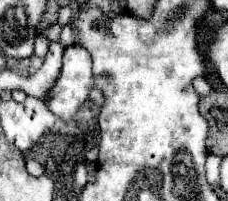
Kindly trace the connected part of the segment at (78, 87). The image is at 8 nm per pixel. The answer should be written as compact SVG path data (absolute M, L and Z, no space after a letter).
M80 45L66 47L62 73L46 99L50 111L60 119L70 121L80 105L88 101L90 89L94 89L90 53Z

